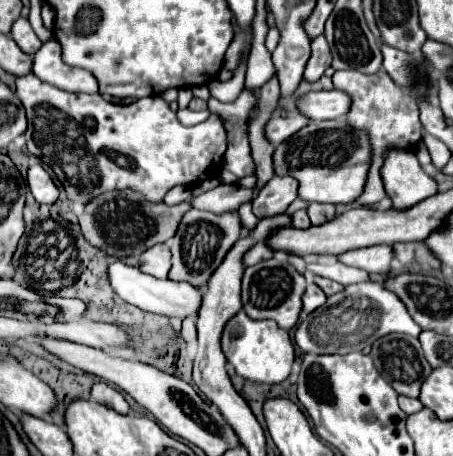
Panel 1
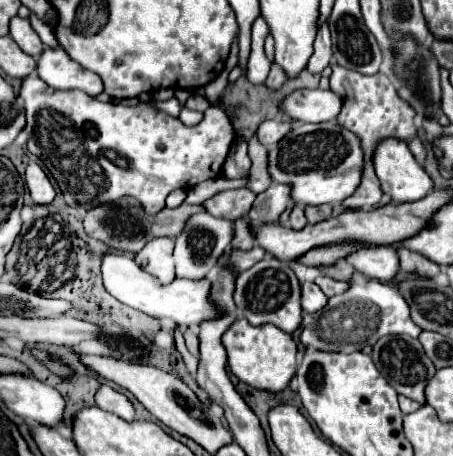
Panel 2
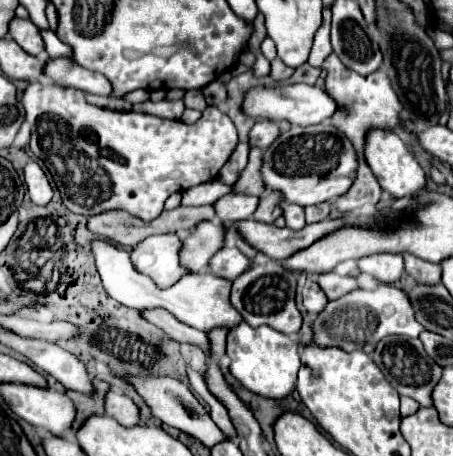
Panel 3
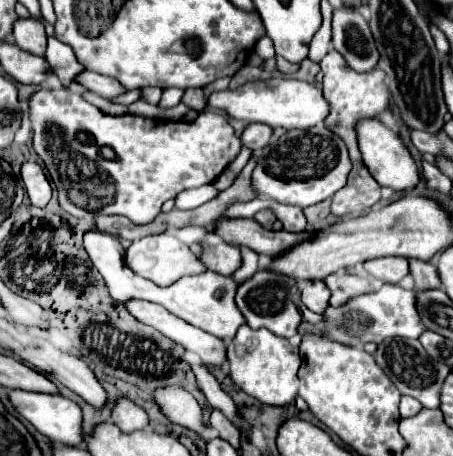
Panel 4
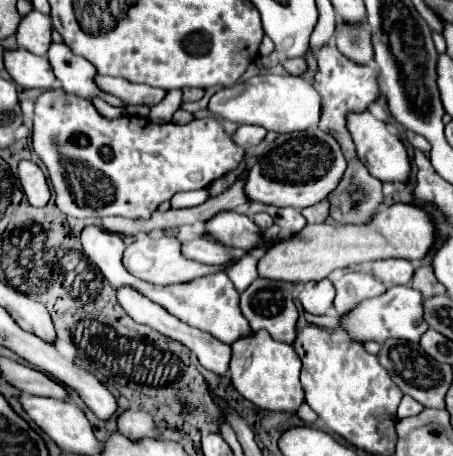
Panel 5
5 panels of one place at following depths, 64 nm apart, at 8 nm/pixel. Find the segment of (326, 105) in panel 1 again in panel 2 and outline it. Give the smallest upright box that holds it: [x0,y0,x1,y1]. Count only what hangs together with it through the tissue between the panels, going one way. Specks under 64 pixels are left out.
[278,88,342,122]

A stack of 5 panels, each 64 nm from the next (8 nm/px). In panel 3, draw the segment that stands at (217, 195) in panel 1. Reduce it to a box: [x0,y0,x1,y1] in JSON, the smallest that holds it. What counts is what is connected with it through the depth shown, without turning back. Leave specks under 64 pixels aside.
[214,194,260,222]

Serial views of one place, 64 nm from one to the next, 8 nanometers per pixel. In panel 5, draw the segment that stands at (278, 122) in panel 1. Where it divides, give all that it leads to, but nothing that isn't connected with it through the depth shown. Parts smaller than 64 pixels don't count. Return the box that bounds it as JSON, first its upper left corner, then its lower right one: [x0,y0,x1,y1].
[232,126,266,150]

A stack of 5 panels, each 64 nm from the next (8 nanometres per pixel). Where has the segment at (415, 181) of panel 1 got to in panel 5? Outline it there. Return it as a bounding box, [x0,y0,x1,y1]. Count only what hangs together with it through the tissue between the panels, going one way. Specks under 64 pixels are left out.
[346,110,410,182]

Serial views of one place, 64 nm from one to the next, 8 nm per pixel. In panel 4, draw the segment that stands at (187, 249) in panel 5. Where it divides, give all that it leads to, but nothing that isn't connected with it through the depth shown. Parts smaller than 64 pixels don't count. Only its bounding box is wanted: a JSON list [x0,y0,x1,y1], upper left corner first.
[196,242,240,276]

